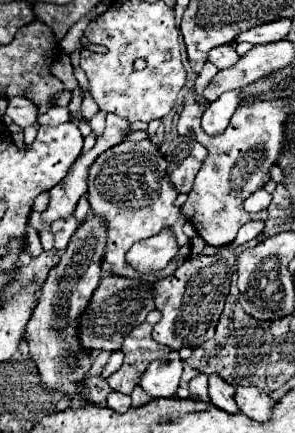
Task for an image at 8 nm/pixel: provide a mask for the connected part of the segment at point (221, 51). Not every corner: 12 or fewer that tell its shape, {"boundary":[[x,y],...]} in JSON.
{"boundary":[[225,44],[209,52],[209,62],[219,70],[239,60],[235,44]]}

